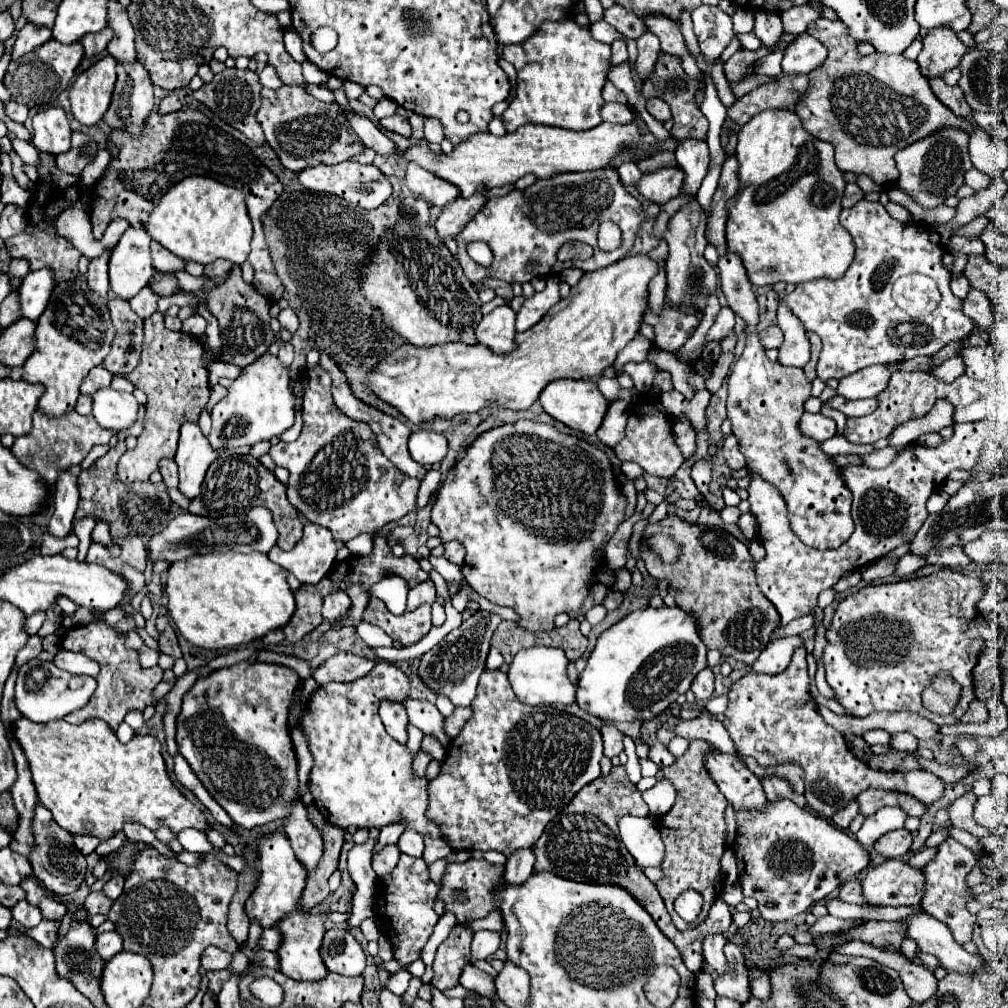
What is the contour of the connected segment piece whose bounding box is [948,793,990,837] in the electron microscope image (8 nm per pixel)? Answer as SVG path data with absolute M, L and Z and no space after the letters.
M966 793L964 797L958 797L948 809L950 825L956 827L956 829L962 829L962 831L968 831L976 837L986 837L986 835L990 835L990 831L980 827L980 825L974 825L974 817L972 817L974 803L976 803L976 797L972 793Z

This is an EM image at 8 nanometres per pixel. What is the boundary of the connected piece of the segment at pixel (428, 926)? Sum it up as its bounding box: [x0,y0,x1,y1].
[376,853,438,967]

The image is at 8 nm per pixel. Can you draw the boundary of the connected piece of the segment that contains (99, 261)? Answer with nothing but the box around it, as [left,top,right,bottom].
[88,251,110,297]

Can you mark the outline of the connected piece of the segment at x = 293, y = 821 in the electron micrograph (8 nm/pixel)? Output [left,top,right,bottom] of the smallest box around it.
[284,803,322,871]

